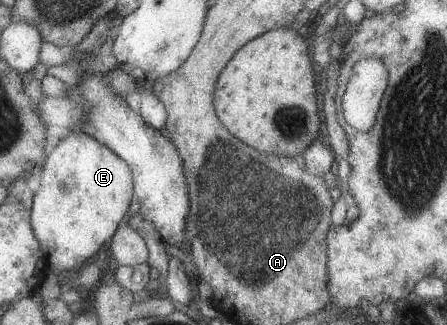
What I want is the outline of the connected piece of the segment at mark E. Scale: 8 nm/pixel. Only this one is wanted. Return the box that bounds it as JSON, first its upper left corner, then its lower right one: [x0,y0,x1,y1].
[30,130,132,273]

